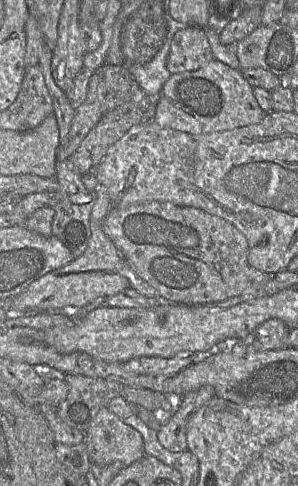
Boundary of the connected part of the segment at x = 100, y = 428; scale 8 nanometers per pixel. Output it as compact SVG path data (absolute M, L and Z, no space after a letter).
M107 406L101 408L85 434L85 447L92 464L132 465L145 456L141 434L125 424Z

